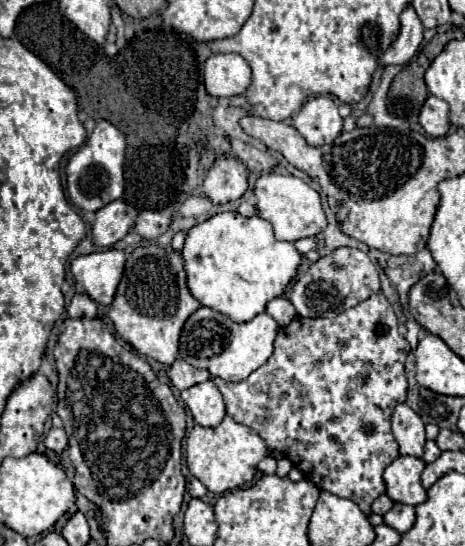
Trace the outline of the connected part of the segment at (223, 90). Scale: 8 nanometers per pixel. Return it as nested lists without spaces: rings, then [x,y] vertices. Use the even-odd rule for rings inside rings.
[[[214,54],[204,66],[204,86],[210,96],[238,96],[248,90],[252,68],[240,54]]]

